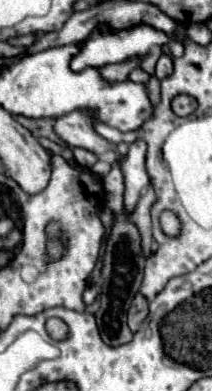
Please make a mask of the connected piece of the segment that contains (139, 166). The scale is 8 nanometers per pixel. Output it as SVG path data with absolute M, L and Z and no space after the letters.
M139 137L135 143L129 145L129 155L121 159L121 169L125 177L123 207L127 213L135 211L141 191L149 185L149 175L145 169L145 153L147 153L147 143Z

